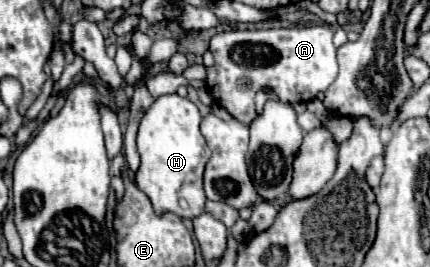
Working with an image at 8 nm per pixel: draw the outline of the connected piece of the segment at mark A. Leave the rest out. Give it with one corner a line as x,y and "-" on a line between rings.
328,24
302,26
302,28
270,28
270,30
230,30
212,36
210,52
214,54
214,66
206,68
206,84
214,102
226,108
238,122
250,126
254,120
254,96
256,92
270,88
282,102
310,102
318,92
328,90
328,86
338,76
336,46
332,44
332,28

